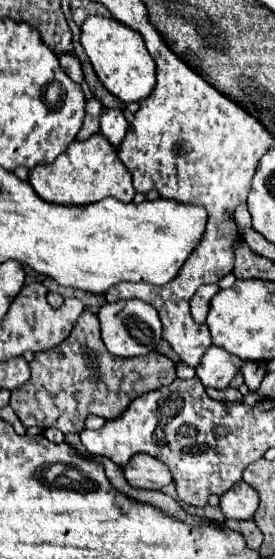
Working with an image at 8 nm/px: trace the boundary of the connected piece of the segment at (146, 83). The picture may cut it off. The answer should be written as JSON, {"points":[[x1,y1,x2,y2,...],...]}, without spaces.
{"points":[[88,16,82,24,80,44,88,54,88,60,92,62,100,82,108,88,108,92,118,96,124,104,140,102,152,94,152,88,156,86,156,66,146,50,140,32,128,28,126,24,118,24,118,20,114,18]]}

